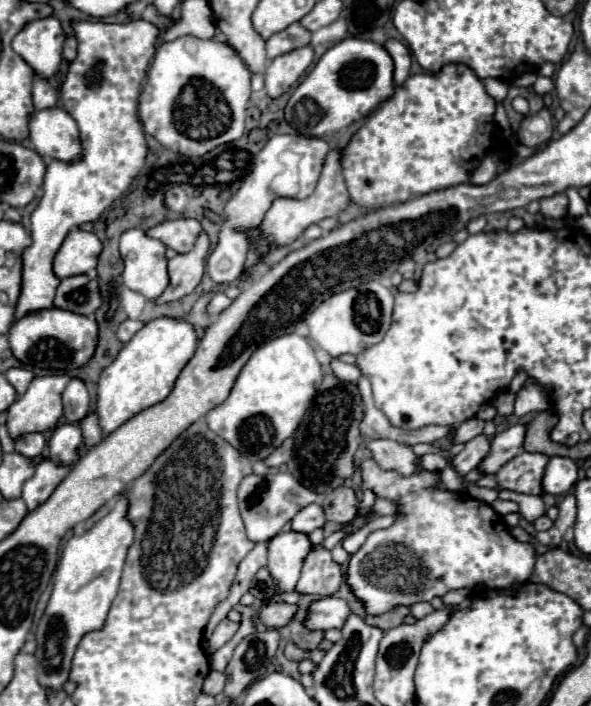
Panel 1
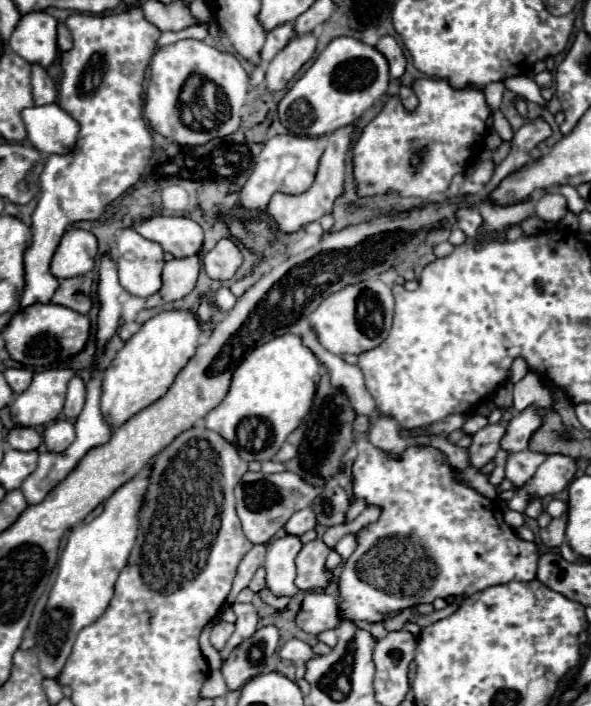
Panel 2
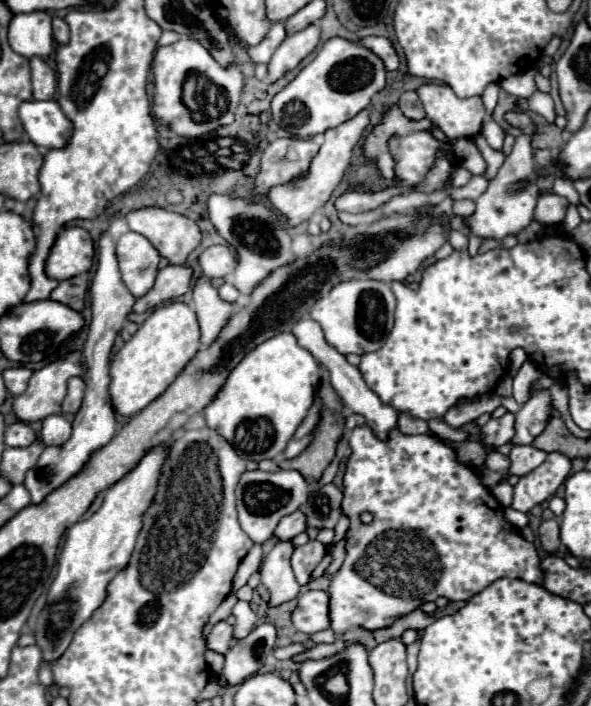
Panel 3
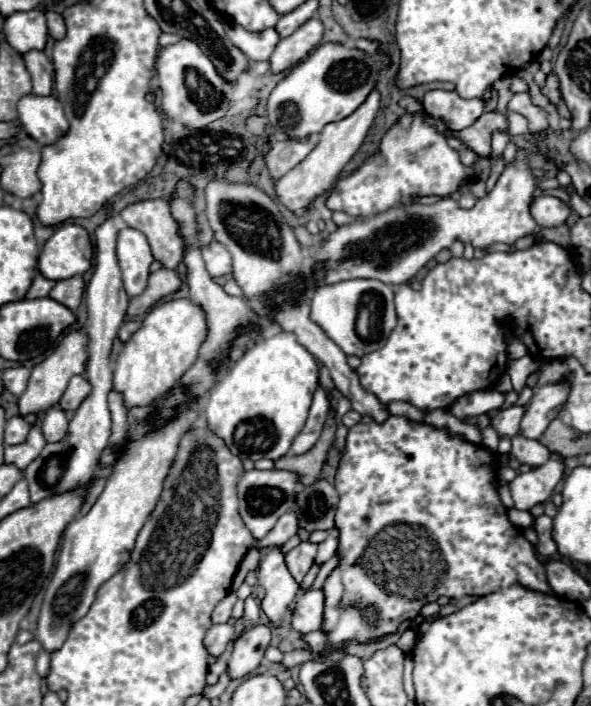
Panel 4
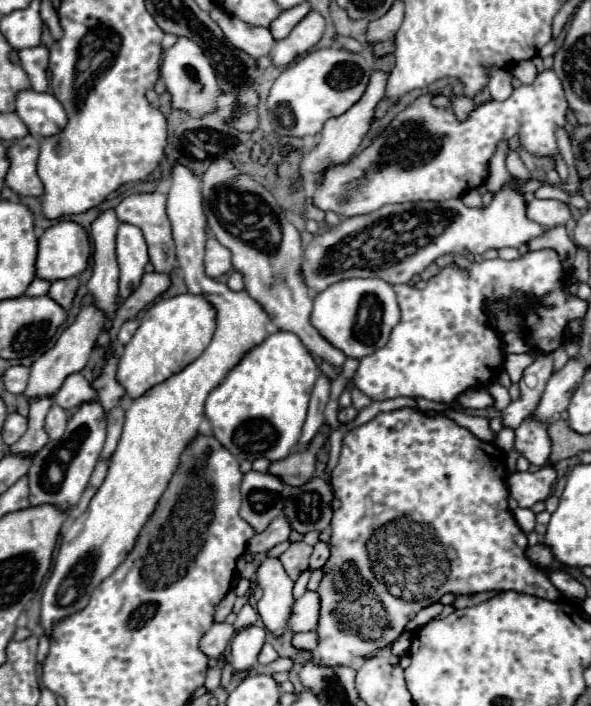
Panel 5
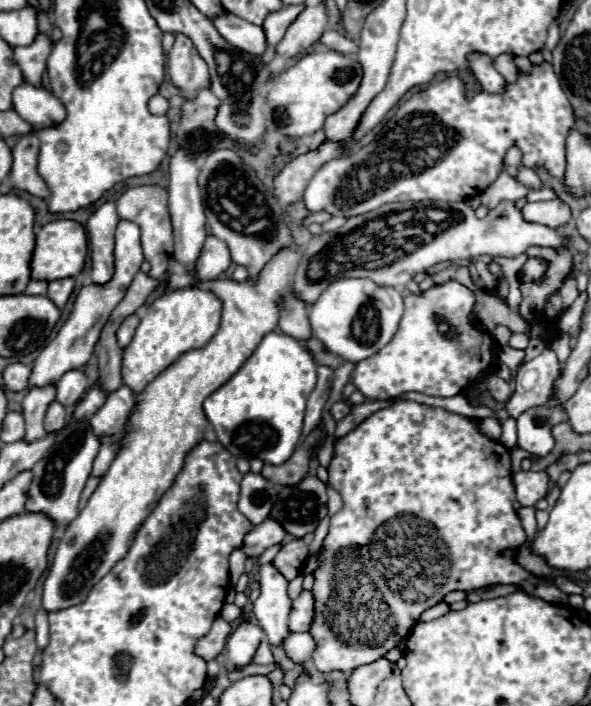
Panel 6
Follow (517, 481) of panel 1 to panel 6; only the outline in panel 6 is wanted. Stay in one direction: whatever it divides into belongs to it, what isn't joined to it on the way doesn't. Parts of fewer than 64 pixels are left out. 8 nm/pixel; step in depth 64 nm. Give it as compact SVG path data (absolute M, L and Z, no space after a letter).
M534 406L526 410L518 418L518 448L530 452L534 458L544 458L552 446L552 426L554 426L554 410L548 406Z

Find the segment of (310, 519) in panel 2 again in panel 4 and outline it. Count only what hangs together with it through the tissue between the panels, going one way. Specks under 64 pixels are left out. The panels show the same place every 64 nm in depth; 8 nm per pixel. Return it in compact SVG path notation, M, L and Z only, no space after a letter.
M288 512L284 516L278 518L276 526L260 540L256 542L256 548L262 548L262 546L282 546L288 538L292 538L294 534L298 534L298 520L296 520L296 514L294 512Z

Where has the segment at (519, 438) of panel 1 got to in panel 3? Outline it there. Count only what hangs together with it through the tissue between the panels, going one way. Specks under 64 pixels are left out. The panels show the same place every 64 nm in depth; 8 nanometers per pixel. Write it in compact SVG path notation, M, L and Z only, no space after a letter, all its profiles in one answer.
M536 392L522 408L516 412L516 436L512 436L510 444L530 444L548 424L552 412L550 392Z

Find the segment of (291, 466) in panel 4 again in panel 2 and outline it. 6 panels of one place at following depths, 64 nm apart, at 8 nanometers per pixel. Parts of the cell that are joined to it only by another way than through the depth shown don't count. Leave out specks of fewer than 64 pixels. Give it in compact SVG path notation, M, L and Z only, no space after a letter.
M324 374L320 388L316 390L312 410L304 420L304 440L300 444L298 456L286 462L286 468L290 472L296 472L304 482L316 488L330 482L338 472L344 470L340 460L350 450L350 446L354 446L354 420L356 412L352 404L348 404L348 396L344 396L342 388L336 388L330 382L330 376Z

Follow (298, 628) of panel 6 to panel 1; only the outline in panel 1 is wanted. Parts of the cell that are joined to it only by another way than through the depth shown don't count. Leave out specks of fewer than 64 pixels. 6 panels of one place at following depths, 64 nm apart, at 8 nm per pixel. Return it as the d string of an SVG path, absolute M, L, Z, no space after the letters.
M330 596L314 602L310 606L310 614L306 618L306 626L310 630L330 630L330 628L342 628L344 620L352 614L346 600Z

